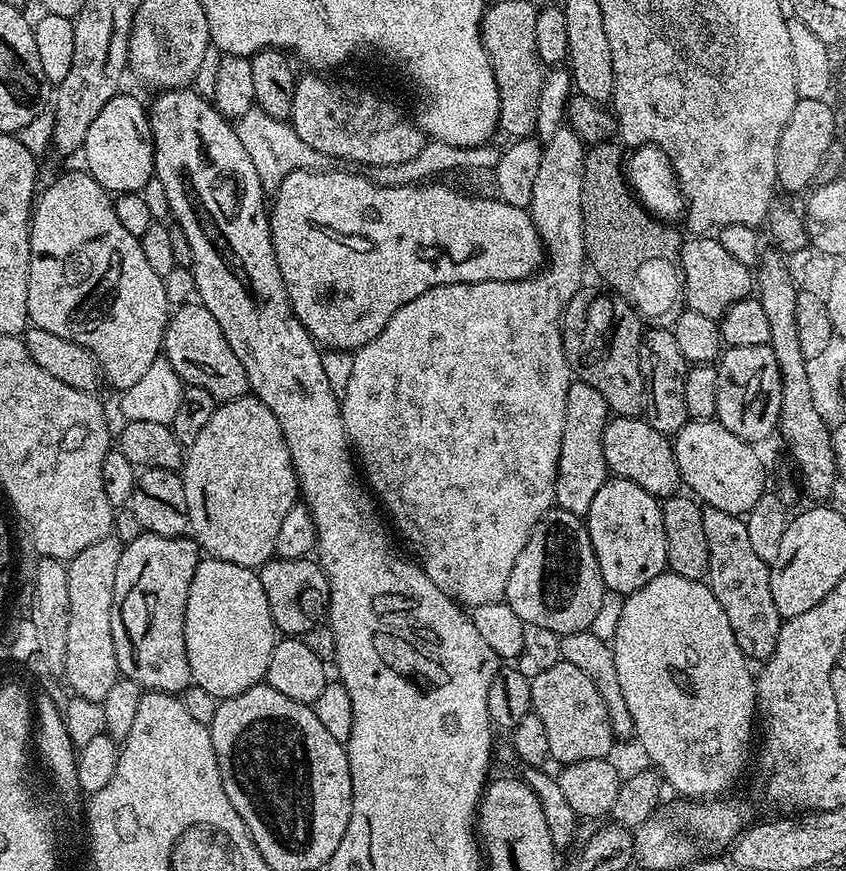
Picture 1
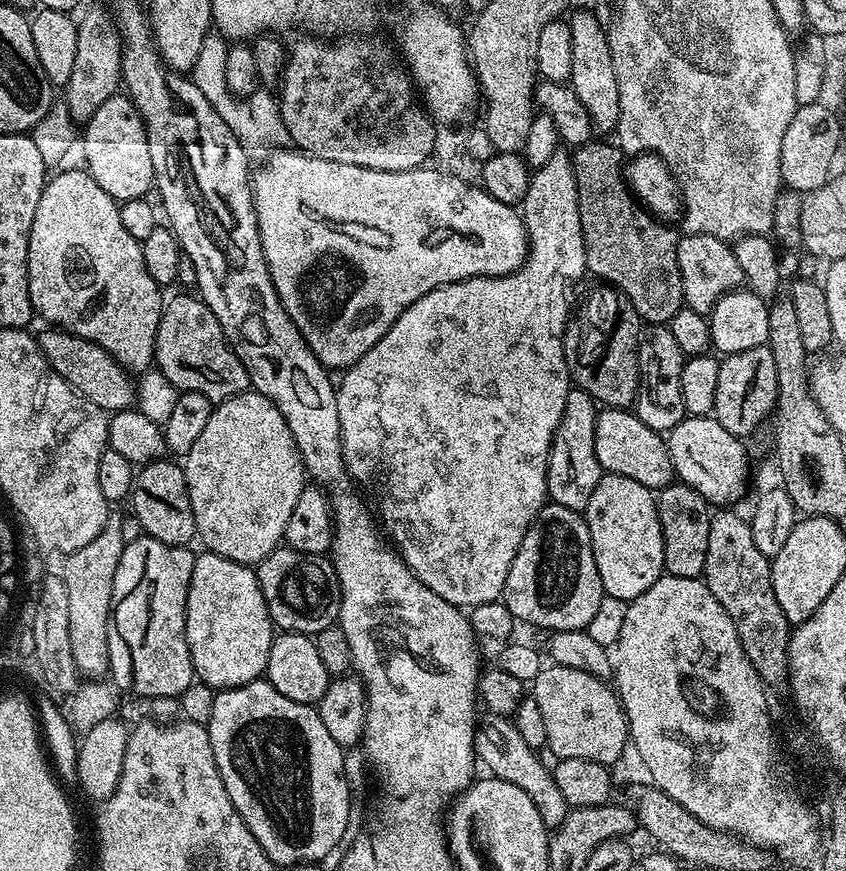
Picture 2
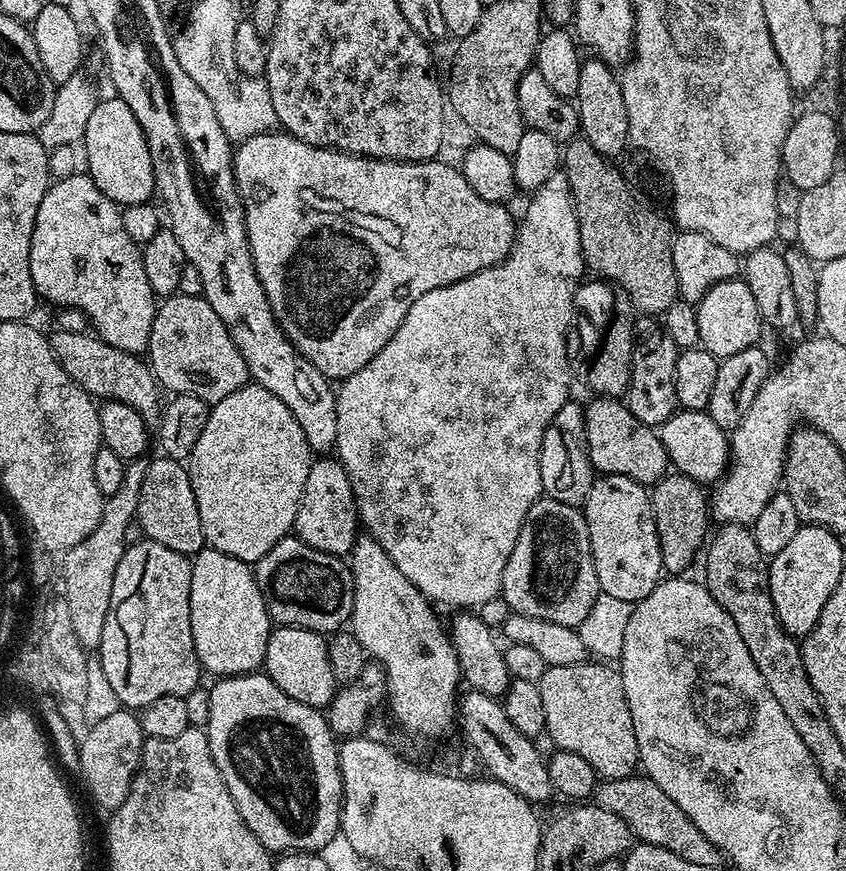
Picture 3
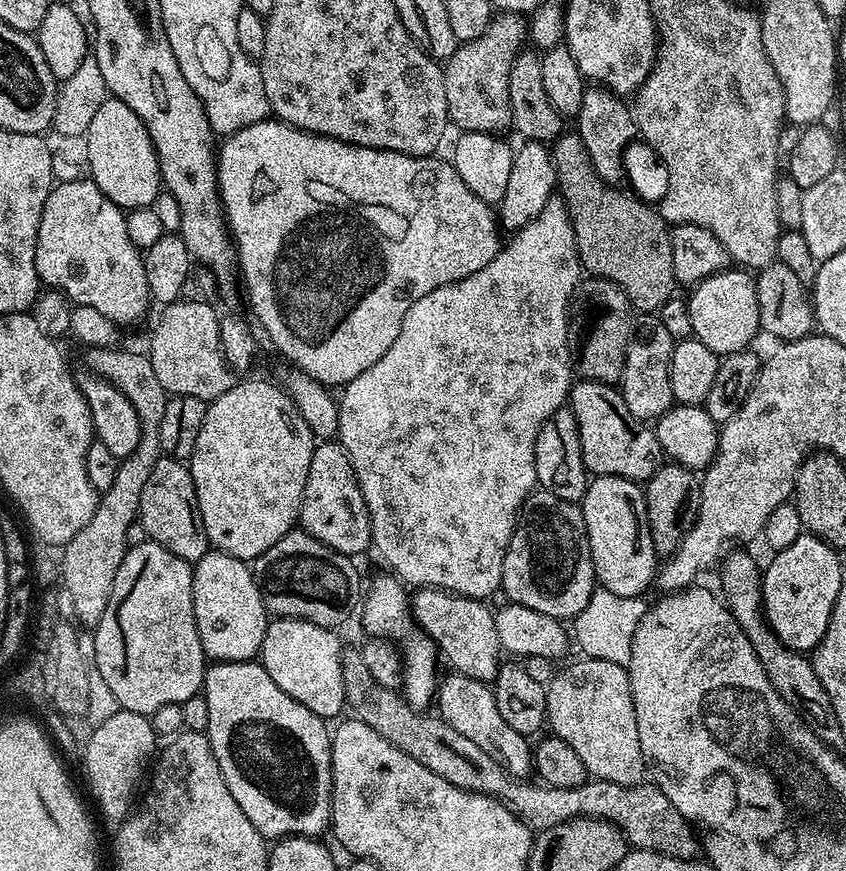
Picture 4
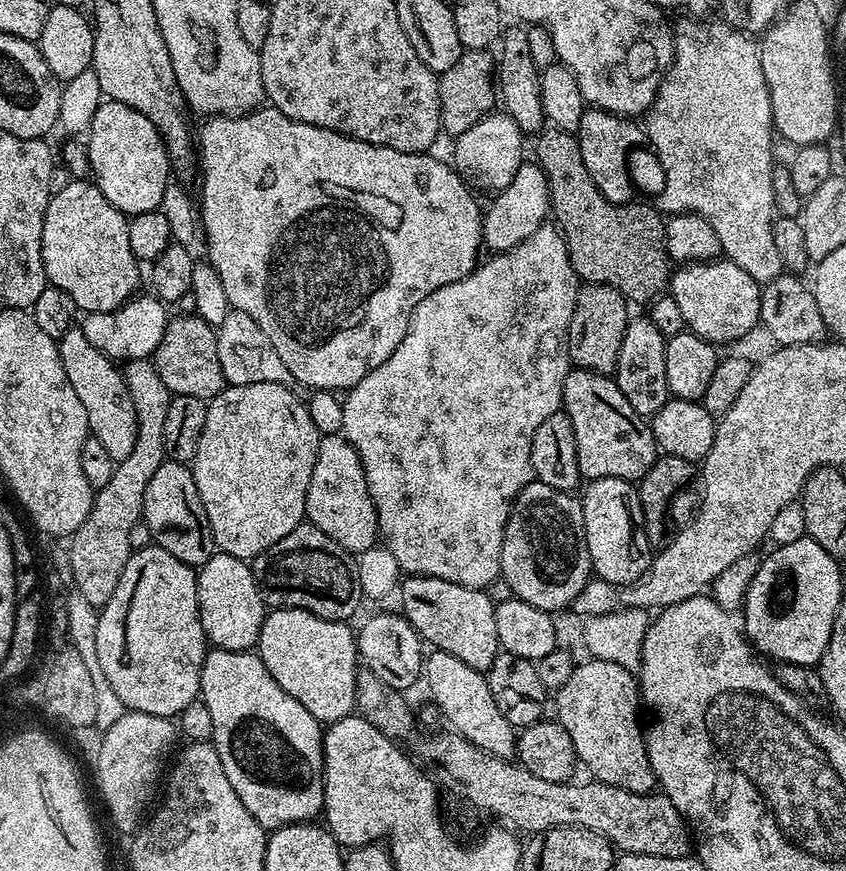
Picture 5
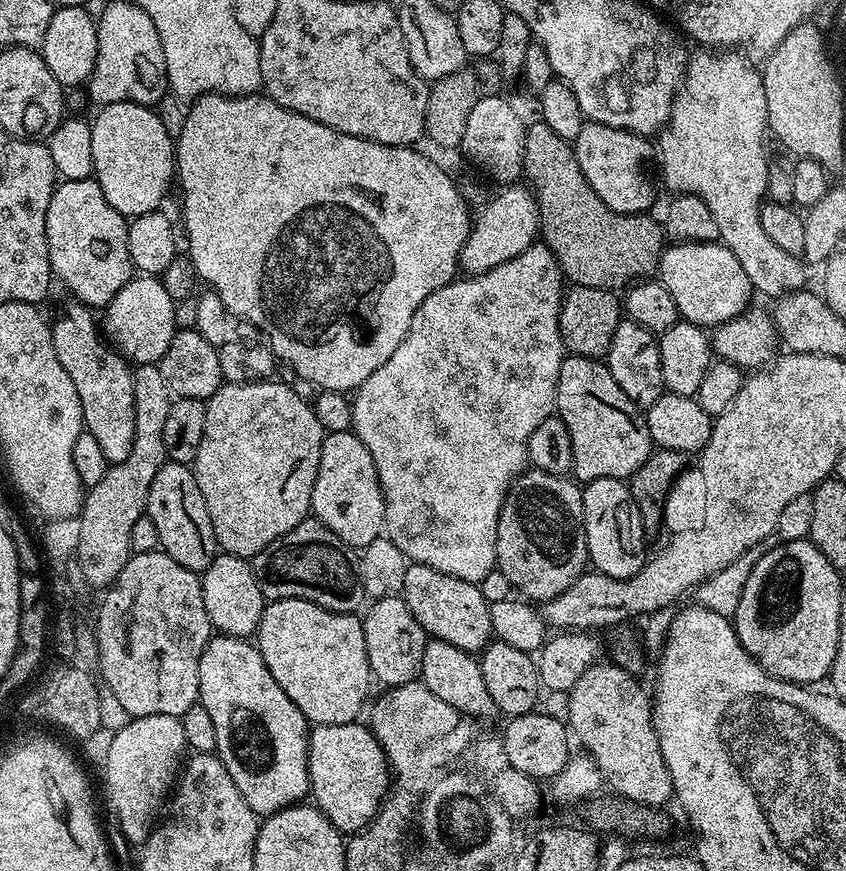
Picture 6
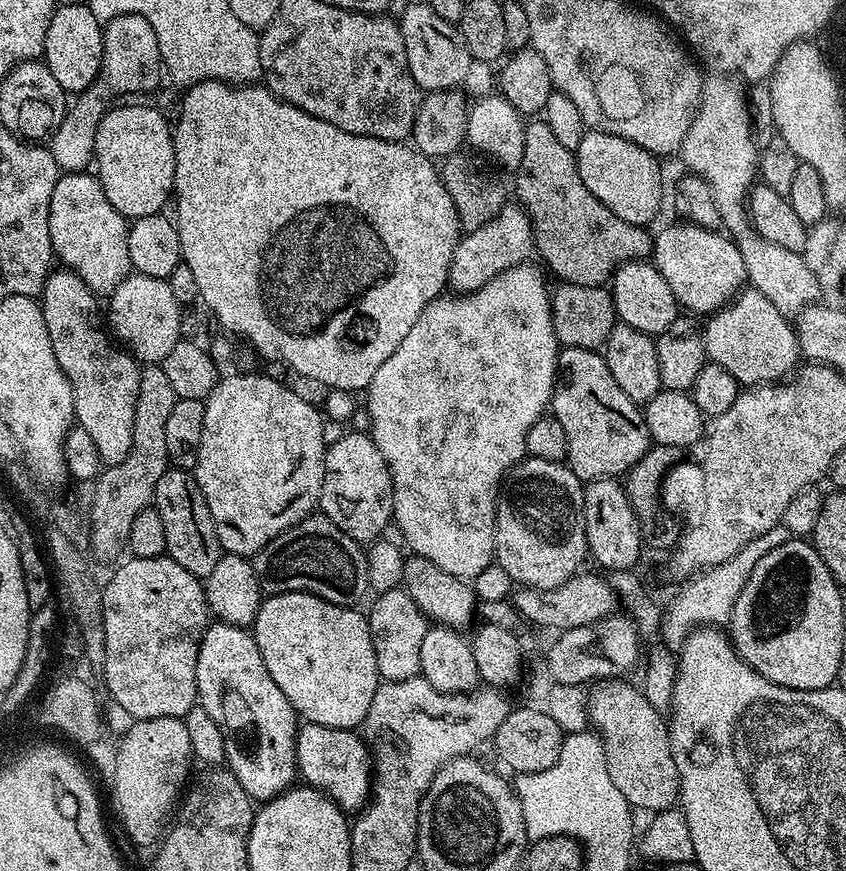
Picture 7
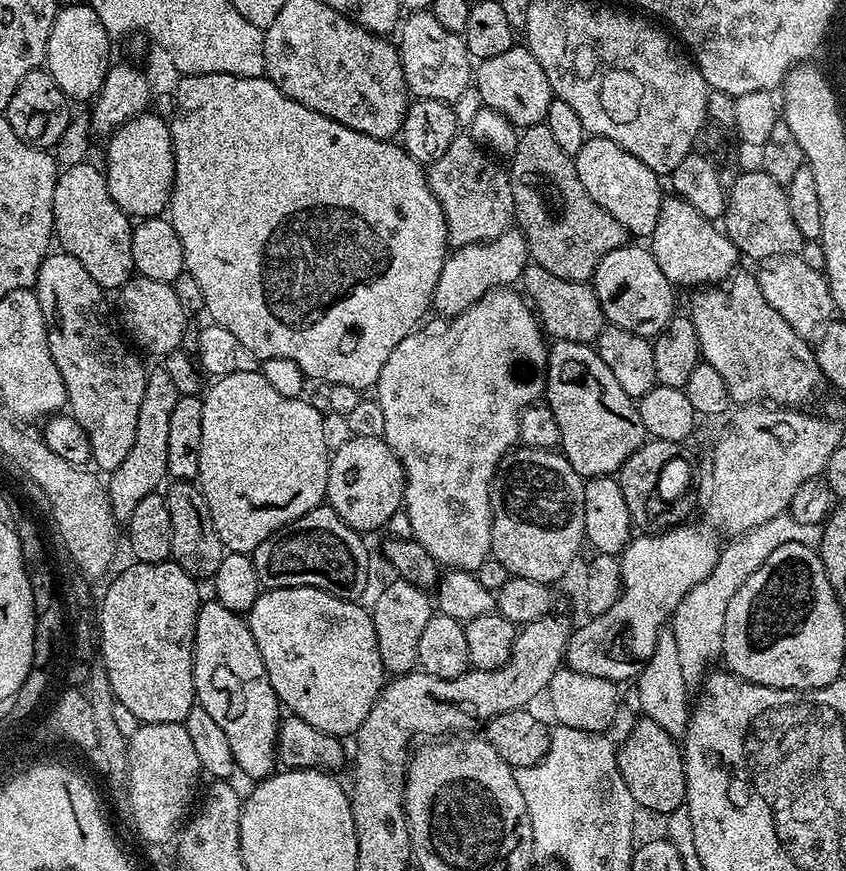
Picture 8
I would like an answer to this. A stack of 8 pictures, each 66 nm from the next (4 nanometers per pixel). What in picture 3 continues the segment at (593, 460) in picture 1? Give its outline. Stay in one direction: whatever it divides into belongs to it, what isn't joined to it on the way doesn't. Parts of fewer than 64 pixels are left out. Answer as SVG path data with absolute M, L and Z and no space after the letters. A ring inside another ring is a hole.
M570 398L564 403L562 410L554 414L550 426L546 426L546 434L542 438L542 450L540 451L540 469L544 487L543 495L547 499L580 506L590 494L594 469L586 446L584 409L583 403L575 404L575 399Z

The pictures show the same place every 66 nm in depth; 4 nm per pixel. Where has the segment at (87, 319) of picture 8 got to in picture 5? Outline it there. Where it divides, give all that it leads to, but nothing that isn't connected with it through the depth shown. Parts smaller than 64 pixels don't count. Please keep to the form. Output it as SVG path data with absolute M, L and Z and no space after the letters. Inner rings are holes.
M73 326L58 337L62 370L74 386L82 406L86 409L88 430L91 436L98 438L102 446L116 461L124 460L134 450L134 441L138 438L138 414L134 414L134 398L130 398L128 384L117 361L98 350L83 334L80 326Z

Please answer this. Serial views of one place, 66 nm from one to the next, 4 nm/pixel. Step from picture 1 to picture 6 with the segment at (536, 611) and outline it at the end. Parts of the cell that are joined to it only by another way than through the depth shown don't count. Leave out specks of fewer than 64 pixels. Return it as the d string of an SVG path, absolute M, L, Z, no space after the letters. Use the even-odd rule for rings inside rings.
M528 470L517 476L512 483L498 518L496 563L521 597L532 602L552 600L558 594L562 594L562 590L571 586L579 576L584 575L589 558L584 533L583 497L581 485L568 476Z

